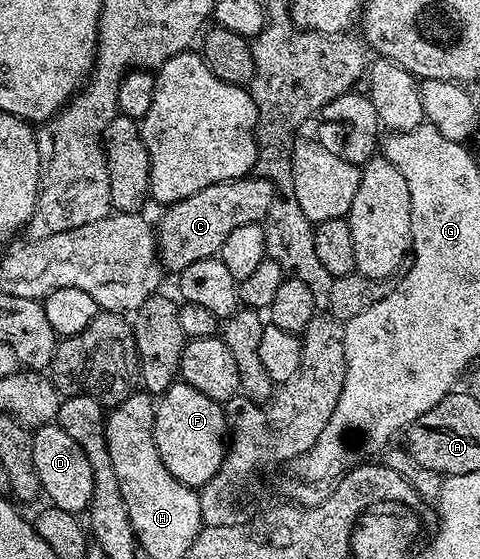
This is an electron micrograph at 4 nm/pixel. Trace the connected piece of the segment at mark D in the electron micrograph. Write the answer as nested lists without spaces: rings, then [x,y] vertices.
[[[57,422],[43,424],[31,433],[33,442],[33,470],[37,470],[39,487],[44,497],[48,496],[54,507],[83,514],[90,509],[93,498],[93,468],[89,466],[89,458],[85,458],[85,450],[61,430]]]

